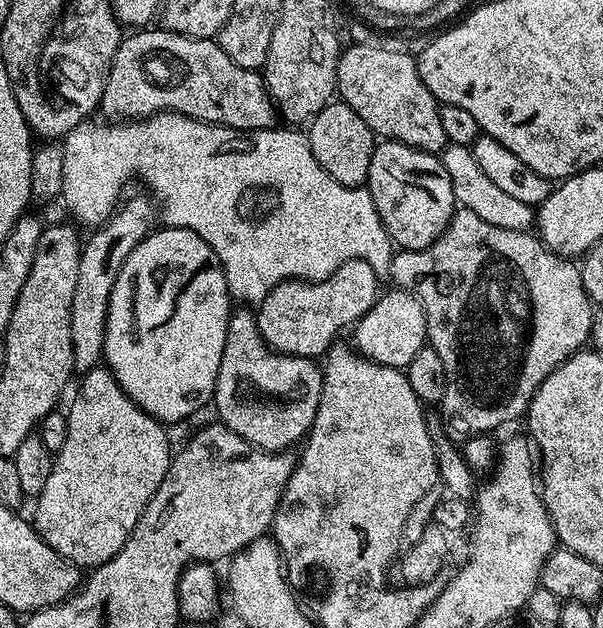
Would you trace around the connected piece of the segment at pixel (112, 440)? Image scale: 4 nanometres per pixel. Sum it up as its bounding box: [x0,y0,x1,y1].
[31,366,171,570]

